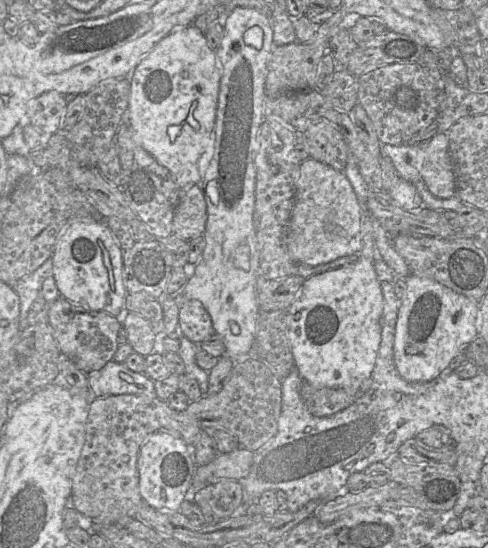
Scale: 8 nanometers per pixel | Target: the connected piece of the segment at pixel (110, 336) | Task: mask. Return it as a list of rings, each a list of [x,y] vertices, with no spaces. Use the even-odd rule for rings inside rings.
[[[63,297],[49,303],[47,312],[48,324],[53,329],[61,353],[71,359],[80,371],[88,373],[100,370],[113,360],[119,346],[118,332],[121,328],[115,316],[84,308]]]

